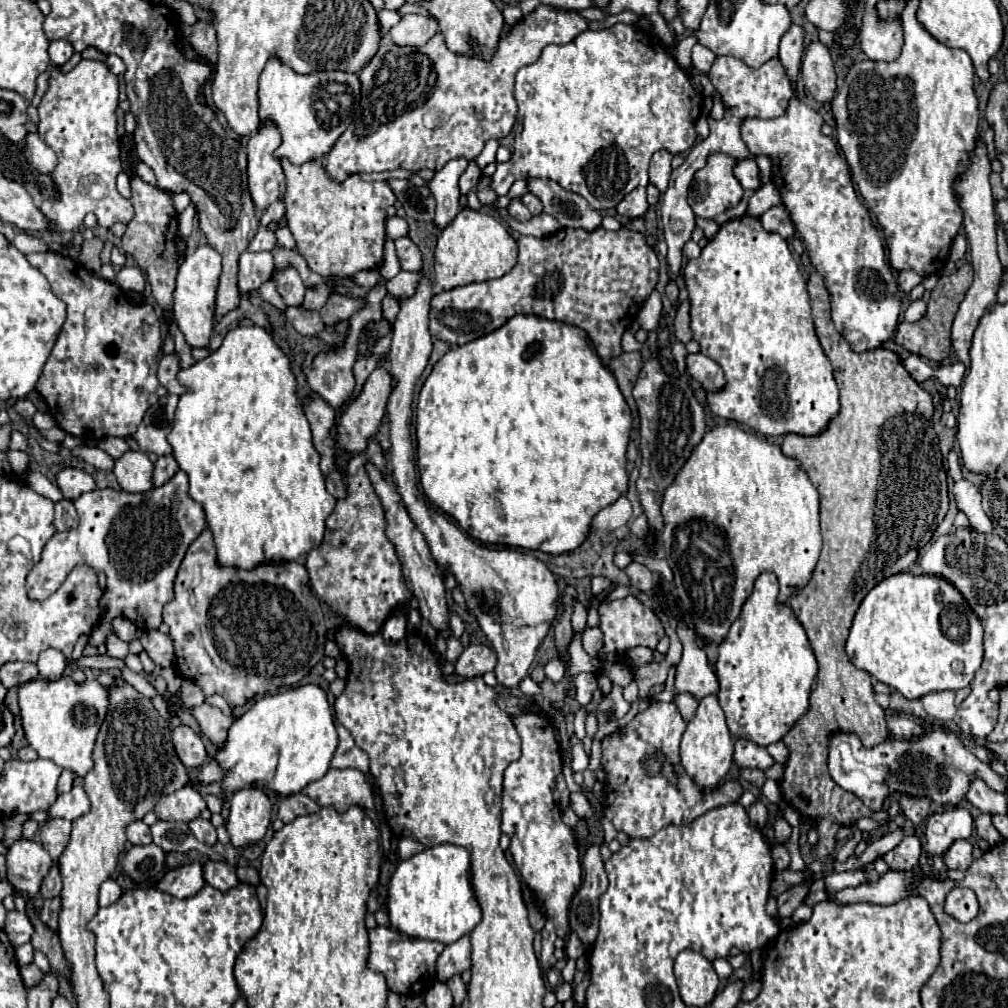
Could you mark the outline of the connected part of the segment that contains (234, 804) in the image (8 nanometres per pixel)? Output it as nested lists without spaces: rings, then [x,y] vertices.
[[[242,789],[230,799],[230,815],[226,829],[234,847],[258,843],[272,821],[272,803],[258,789]]]

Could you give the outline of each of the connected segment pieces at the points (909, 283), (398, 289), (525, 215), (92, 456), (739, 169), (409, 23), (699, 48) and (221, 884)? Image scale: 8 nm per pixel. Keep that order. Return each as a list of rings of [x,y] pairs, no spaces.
[[[912,269],[902,271],[902,273],[898,275],[898,285],[900,285],[900,289],[906,291],[906,293],[910,293],[920,281],[922,281],[922,277],[920,277],[916,271],[912,271]]]
[[[400,271],[394,279],[386,281],[386,289],[388,289],[388,293],[392,293],[398,299],[406,299],[406,297],[410,297],[414,293],[416,281],[418,281],[418,275],[416,273]]]
[[[520,197],[512,199],[512,201],[510,201],[510,205],[508,205],[506,209],[508,209],[510,217],[514,217],[516,221],[528,221],[528,219],[532,217],[532,215],[530,215],[530,211],[526,209],[526,205],[522,203],[522,199],[520,199]]]
[[[80,445],[74,449],[74,455],[90,465],[94,465],[96,469],[102,469],[102,471],[112,471],[114,469],[114,459],[110,455],[106,455],[102,449],[98,447],[86,447],[86,445]]]
[[[744,159],[734,165],[734,177],[740,181],[744,189],[758,189],[760,187],[760,175],[754,159]]]
[[[404,15],[400,23],[390,31],[396,45],[422,47],[438,33],[438,23],[426,15]]]
[[[697,43],[692,49],[691,59],[692,65],[699,72],[707,74],[716,59],[716,55],[710,49],[706,49],[706,47]]]
[[[206,861],[204,865],[204,879],[214,889],[226,893],[238,885],[238,877],[234,867],[230,867],[226,861]]]

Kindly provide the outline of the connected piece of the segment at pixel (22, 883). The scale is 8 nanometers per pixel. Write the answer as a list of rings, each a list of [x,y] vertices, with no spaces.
[[[18,839],[6,855],[6,879],[22,891],[28,891],[34,905],[40,909],[42,897],[38,887],[52,867],[48,851],[30,839]]]

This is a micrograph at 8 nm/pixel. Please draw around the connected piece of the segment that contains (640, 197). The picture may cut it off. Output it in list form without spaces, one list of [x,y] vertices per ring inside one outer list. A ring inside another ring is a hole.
[[[636,187],[630,195],[626,195],[626,199],[622,199],[616,207],[616,213],[624,219],[624,221],[632,221],[638,217],[644,217],[644,213],[648,211],[648,201],[646,201],[646,189],[644,187]]]

